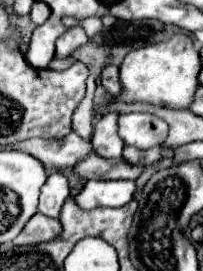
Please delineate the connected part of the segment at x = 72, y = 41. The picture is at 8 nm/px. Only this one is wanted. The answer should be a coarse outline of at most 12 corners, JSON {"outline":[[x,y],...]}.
{"outline":[[74,26],[56,40],[56,56],[68,58],[88,42],[86,32]]}

